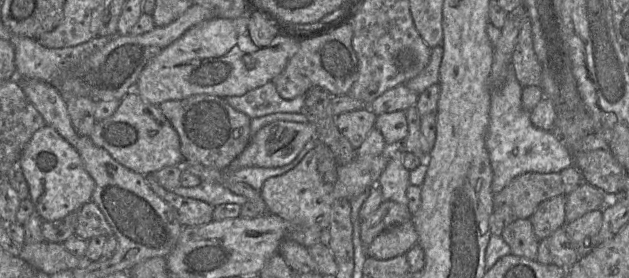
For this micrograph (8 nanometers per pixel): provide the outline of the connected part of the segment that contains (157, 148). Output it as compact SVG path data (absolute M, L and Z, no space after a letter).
M135 90L130 91L120 100L120 105L113 115L104 120L96 121L89 137L96 146L105 149L121 165L144 176L153 174L166 166L181 167L181 163L184 161L180 151L179 135L170 121L157 105L143 101Z

